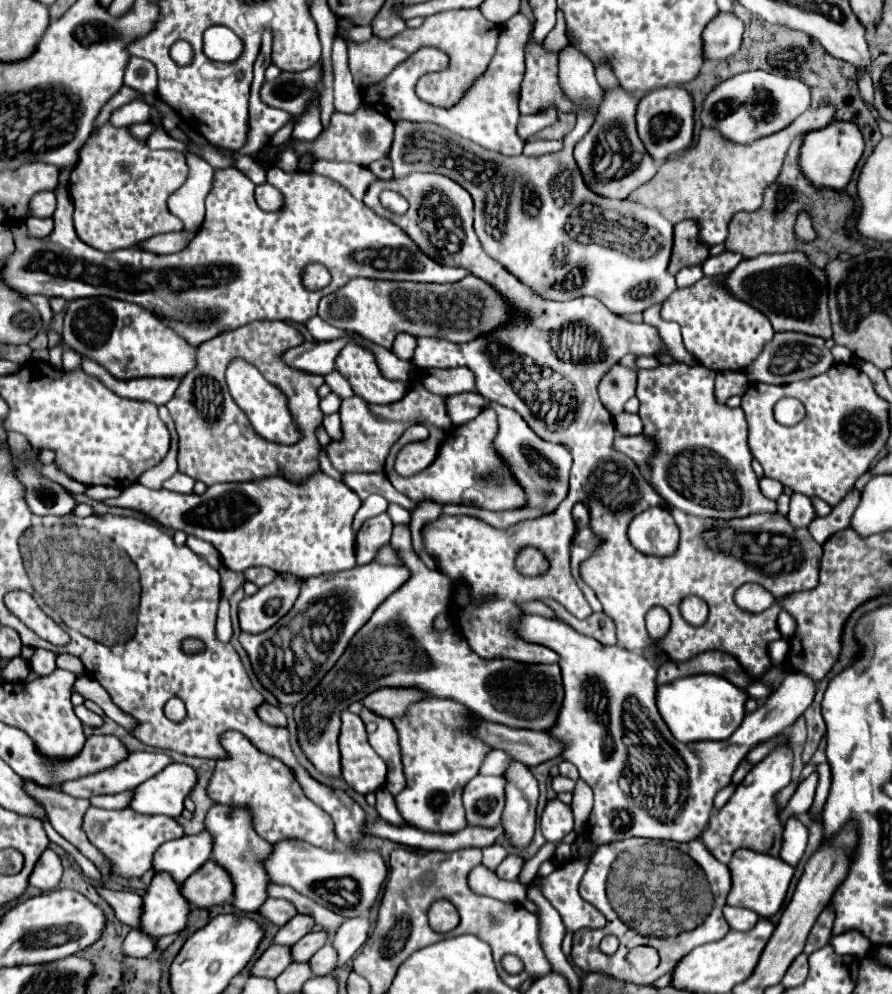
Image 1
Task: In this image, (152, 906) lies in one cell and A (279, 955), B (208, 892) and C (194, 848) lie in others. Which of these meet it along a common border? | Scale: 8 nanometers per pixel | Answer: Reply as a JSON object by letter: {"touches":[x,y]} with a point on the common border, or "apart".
{"A":"apart","B":{"touches":[185,897]},"C":{"touches":[170,874]}}

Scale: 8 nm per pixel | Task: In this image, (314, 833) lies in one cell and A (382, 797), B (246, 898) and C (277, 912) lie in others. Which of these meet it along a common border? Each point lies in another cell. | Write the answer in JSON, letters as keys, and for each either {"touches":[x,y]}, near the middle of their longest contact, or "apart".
{"A":"apart","B":{"touches":[251,818]},"C":"apart"}

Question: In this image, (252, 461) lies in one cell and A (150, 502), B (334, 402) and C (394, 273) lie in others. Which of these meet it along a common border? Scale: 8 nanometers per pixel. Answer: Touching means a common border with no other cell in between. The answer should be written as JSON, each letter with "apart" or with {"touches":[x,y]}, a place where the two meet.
{"A":{"touches":[281,475]},"B":{"touches":[320,407]},"C":{"touches":[249,323]}}

